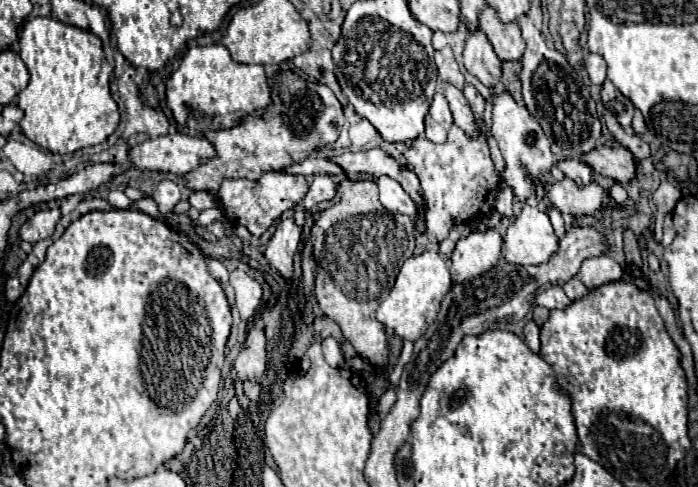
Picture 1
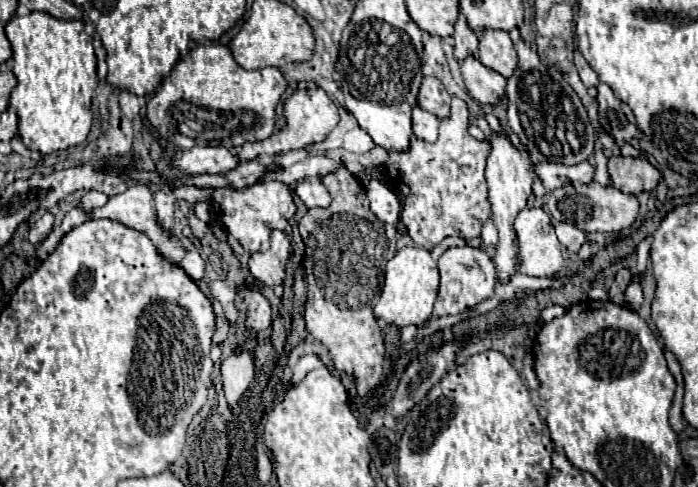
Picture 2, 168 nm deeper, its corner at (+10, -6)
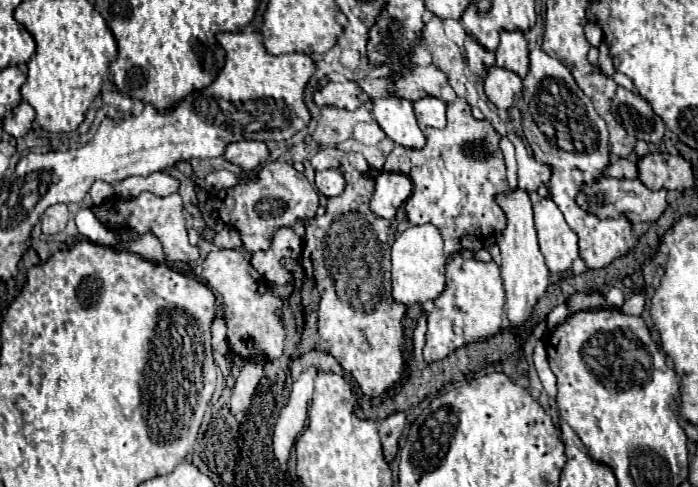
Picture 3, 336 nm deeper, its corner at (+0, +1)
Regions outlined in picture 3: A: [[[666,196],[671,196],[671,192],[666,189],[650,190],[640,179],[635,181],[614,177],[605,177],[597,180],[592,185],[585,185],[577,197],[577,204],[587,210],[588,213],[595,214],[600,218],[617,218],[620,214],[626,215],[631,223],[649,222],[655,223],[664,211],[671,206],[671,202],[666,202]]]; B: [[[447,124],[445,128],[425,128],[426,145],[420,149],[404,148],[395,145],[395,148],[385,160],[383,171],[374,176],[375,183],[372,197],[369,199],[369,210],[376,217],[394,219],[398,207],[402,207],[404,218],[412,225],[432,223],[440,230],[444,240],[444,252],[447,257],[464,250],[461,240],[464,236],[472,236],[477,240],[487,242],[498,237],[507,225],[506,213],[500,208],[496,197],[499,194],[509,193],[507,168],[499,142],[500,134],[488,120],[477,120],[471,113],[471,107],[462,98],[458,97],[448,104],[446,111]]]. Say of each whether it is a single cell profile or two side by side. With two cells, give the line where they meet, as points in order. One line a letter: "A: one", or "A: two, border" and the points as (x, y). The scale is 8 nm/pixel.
A: one
B: two, border (383, 171), (404, 173), (411, 181), (411, 191), (402, 203), (402, 206)

